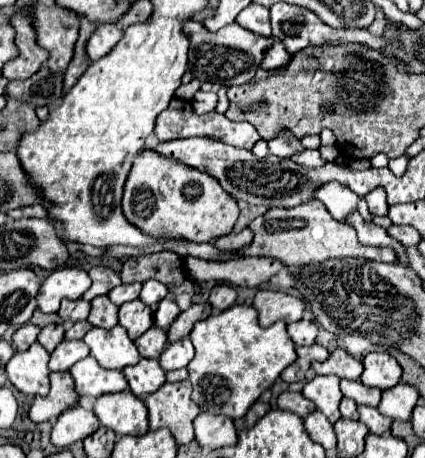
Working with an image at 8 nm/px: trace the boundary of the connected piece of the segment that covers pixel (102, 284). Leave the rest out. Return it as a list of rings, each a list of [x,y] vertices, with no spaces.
[[[95,266],[89,270],[89,278],[91,278],[91,288],[83,294],[85,300],[93,300],[97,296],[103,296],[107,294],[111,288],[119,286],[121,284],[121,278],[115,270],[107,268],[107,266]]]

